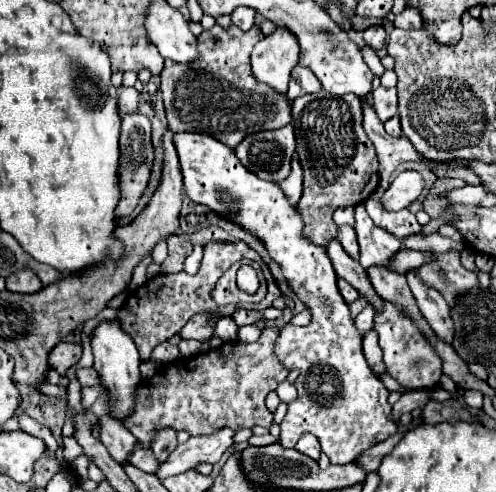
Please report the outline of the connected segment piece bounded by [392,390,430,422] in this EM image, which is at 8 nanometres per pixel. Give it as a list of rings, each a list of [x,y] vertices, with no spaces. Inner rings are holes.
[[[408,390],[408,392],[404,392],[400,396],[400,400],[392,406],[392,420],[398,422],[400,420],[398,416],[402,416],[406,412],[412,412],[418,406],[424,406],[428,400],[430,398],[428,398],[428,392],[426,390]]]

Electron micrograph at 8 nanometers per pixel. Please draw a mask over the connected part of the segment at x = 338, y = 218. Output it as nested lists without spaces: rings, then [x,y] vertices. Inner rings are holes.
[[[348,206],[348,208],[340,208],[340,210],[336,210],[336,214],[334,214],[334,222],[338,224],[338,226],[342,226],[342,224],[350,224],[350,226],[354,226],[354,206]]]

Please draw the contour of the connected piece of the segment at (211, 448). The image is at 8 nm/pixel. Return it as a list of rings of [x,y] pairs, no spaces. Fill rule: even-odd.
[[[190,438],[170,454],[168,462],[164,462],[164,474],[176,476],[196,468],[202,462],[216,464],[230,446],[232,444],[202,444],[202,438]]]

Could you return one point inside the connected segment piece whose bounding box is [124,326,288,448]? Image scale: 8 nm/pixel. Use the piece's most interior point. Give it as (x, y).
(225, 388)

